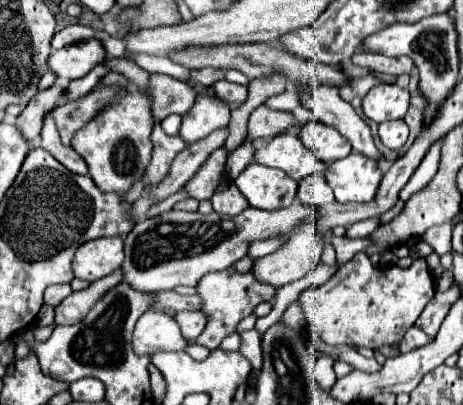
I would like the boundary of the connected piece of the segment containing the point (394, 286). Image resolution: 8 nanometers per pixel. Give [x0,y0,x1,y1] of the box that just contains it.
[300,251,434,349]

